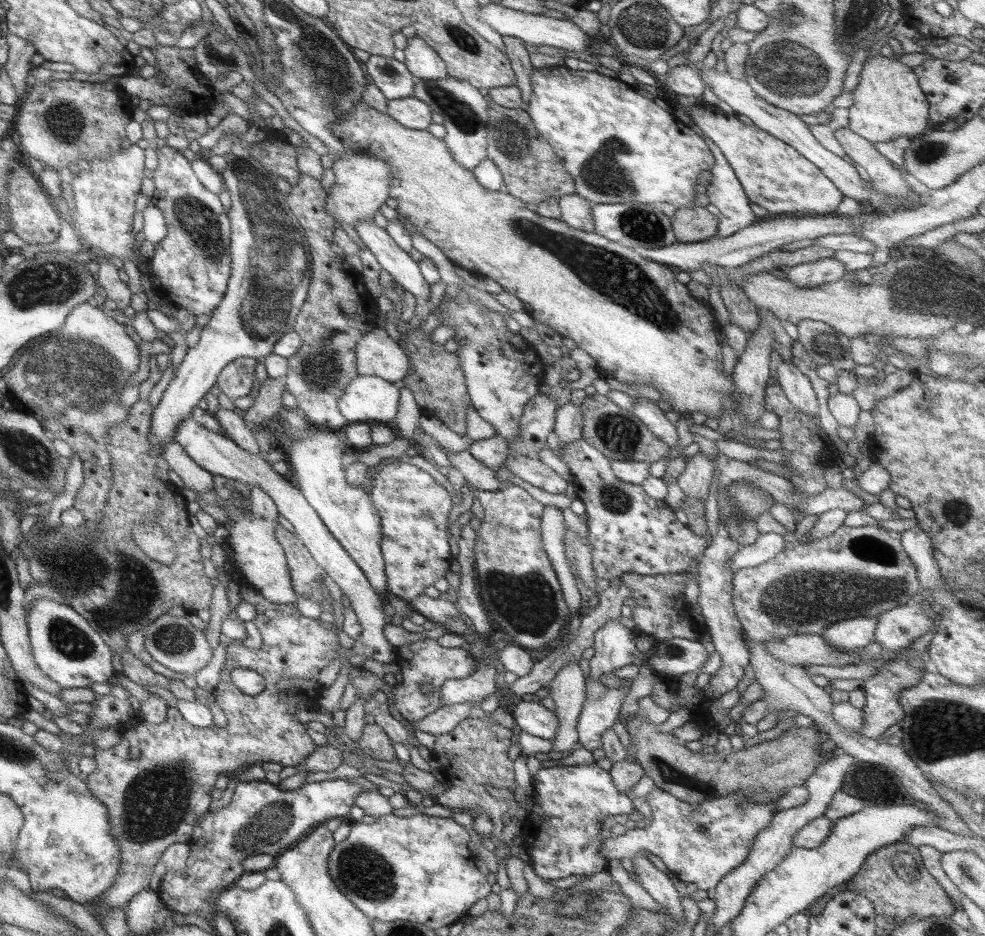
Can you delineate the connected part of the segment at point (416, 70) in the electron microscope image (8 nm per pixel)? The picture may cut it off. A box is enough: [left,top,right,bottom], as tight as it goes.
[403,38,447,82]

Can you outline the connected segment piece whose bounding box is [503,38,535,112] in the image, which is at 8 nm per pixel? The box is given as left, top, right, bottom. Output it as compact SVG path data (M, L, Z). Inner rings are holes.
M503 38L503 46L505 46L505 56L511 62L511 72L515 76L515 88L519 90L521 102L523 102L523 110L527 112L527 104L531 98L531 72L535 72L535 68L529 64L529 52L523 48L523 42L517 38Z

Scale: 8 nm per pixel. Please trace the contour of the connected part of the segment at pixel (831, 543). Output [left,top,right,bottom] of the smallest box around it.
[731,526,919,644]

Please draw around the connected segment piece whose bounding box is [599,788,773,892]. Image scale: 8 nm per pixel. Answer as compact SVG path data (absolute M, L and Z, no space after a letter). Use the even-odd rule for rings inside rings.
M653 788L643 796L643 800L651 808L649 826L629 826L625 834L603 840L599 854L607 860L619 860L625 864L629 858L635 858L641 850L645 850L655 854L677 880L683 884L693 884L697 890L705 892L715 888L717 882L729 874L729 870L745 862L751 840L773 820L773 802L741 802L743 796L713 798L693 806L677 800L673 794L661 788Z

